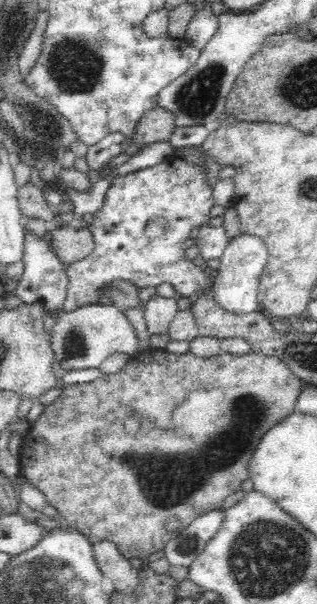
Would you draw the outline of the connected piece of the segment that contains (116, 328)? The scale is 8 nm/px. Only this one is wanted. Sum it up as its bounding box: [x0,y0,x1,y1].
[48,303,140,372]

